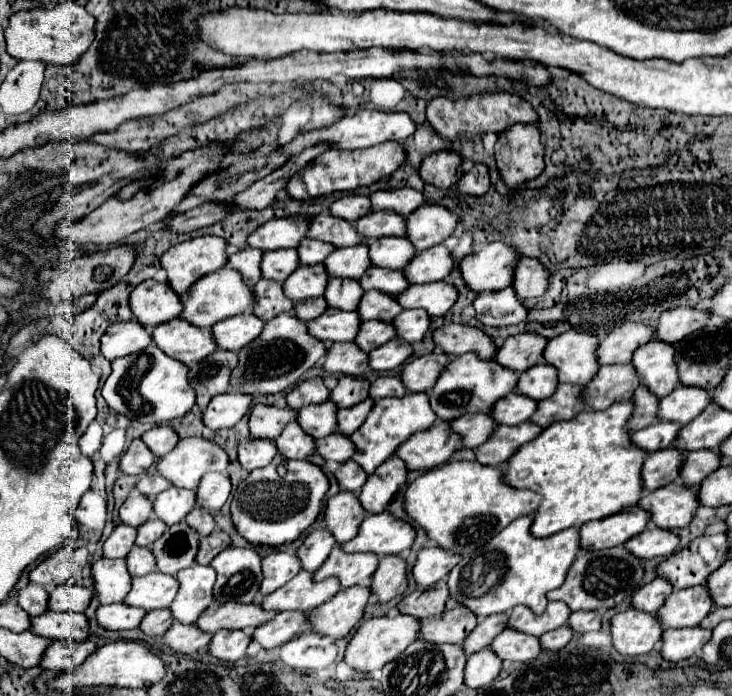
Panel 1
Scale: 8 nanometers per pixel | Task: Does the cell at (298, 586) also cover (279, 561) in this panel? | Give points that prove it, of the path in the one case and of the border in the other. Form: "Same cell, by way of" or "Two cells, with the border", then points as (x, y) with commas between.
Two cells, with the border (261, 597), (274, 593), (277, 589), (291, 581), (293, 577), (296, 577), (299, 571), (302, 570)

